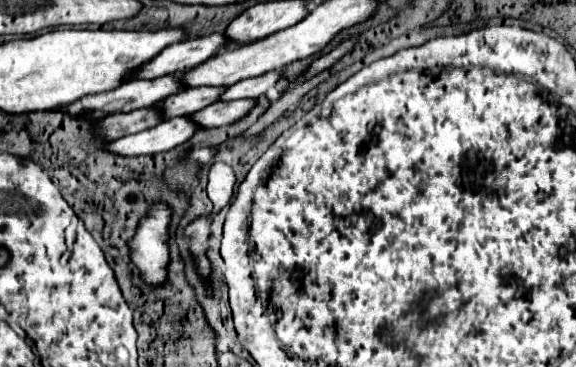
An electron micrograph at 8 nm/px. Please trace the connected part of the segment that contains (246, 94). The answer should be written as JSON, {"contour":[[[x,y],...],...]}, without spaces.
{"contour":[[[280,71],[266,73],[262,77],[252,77],[250,81],[238,81],[238,85],[232,85],[220,95],[220,101],[234,101],[234,99],[256,99],[260,95],[266,95],[266,89],[274,87],[280,77]]]}

